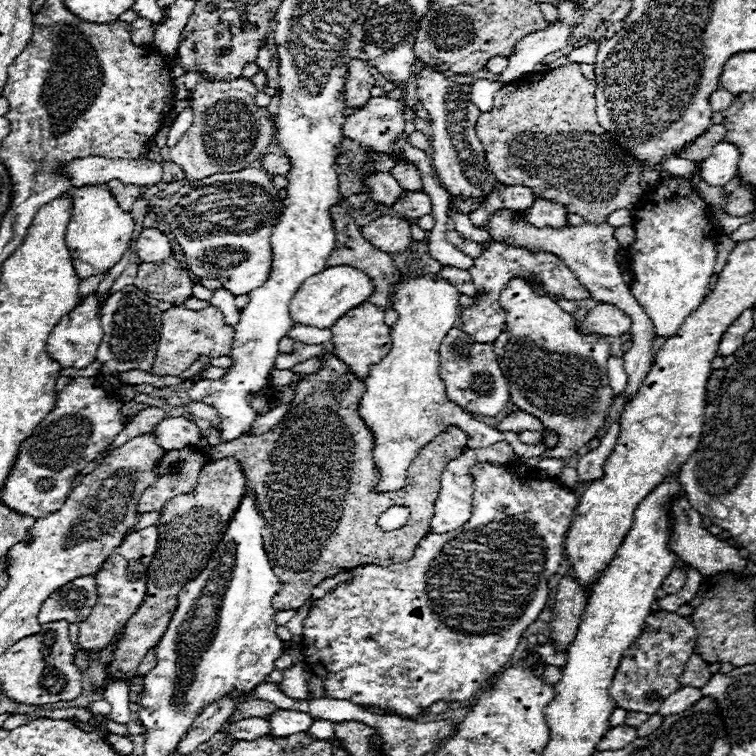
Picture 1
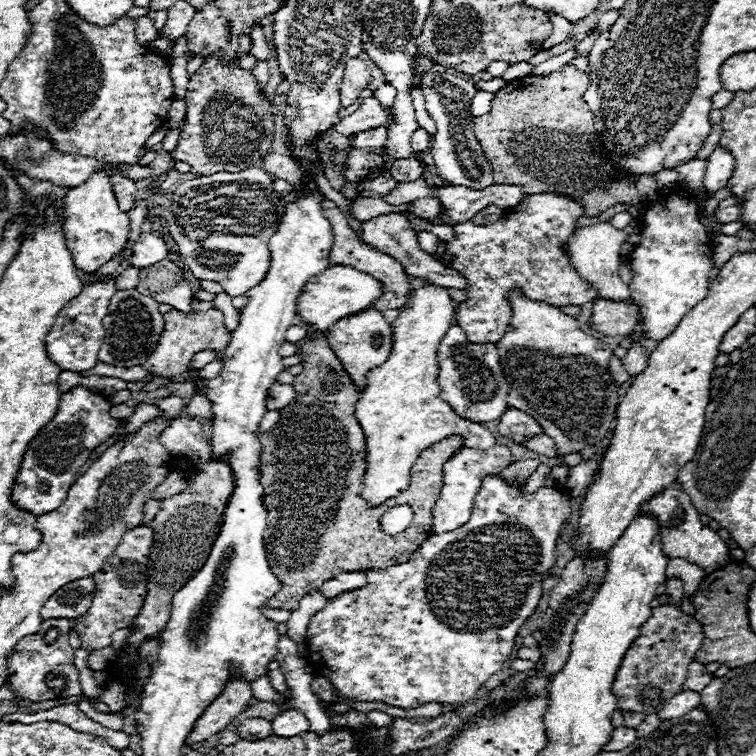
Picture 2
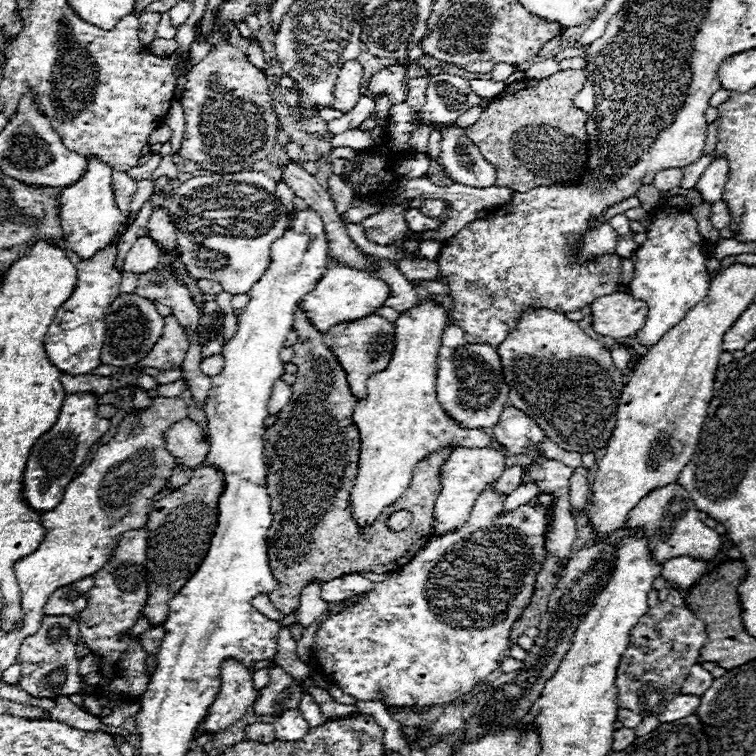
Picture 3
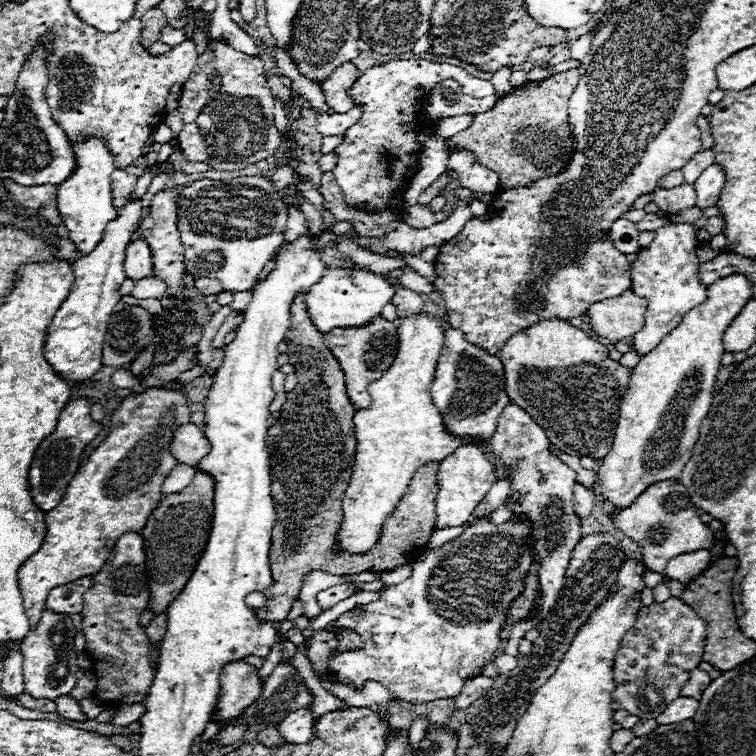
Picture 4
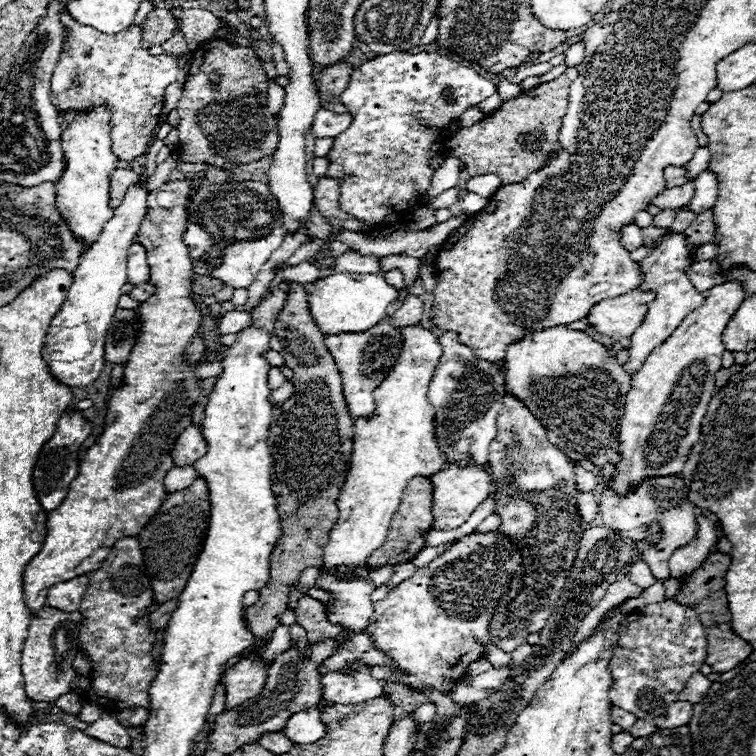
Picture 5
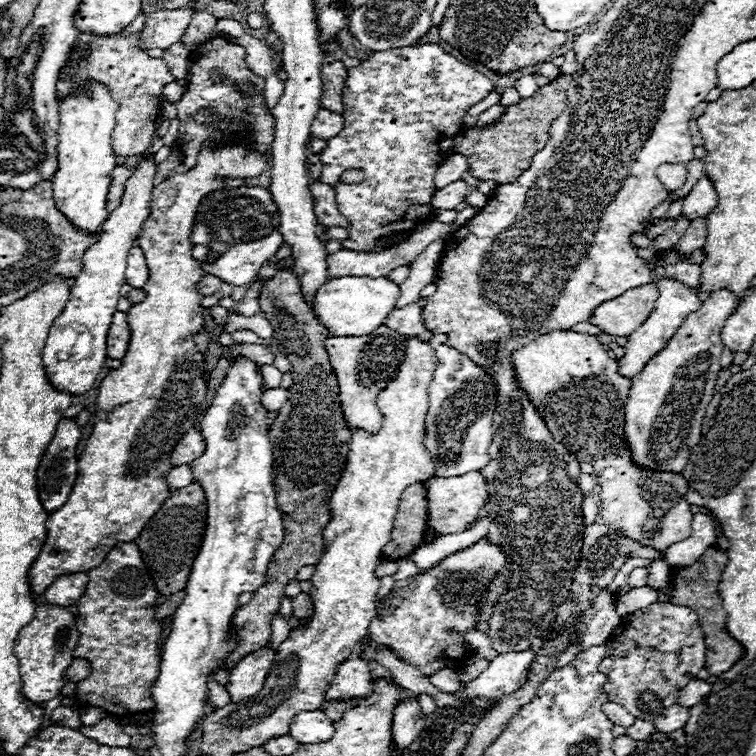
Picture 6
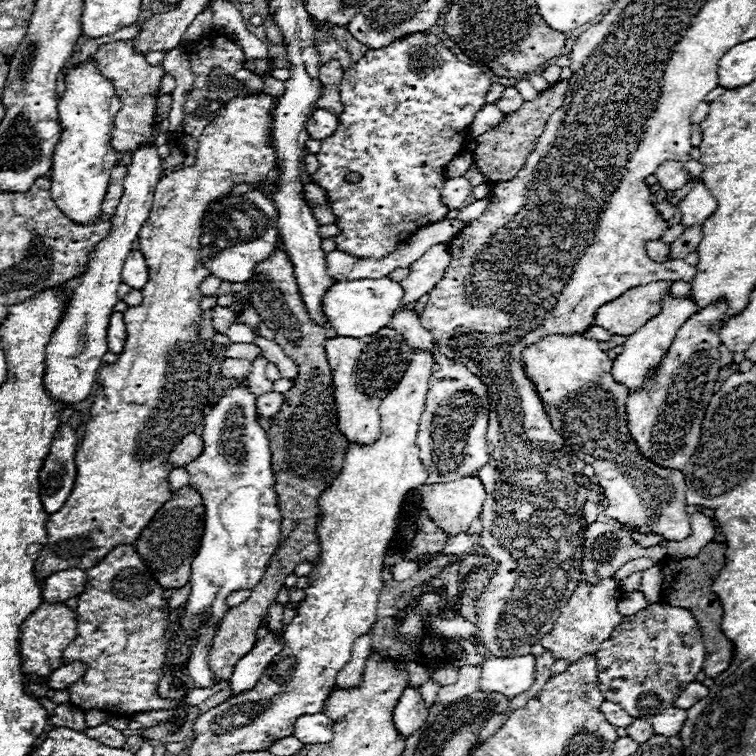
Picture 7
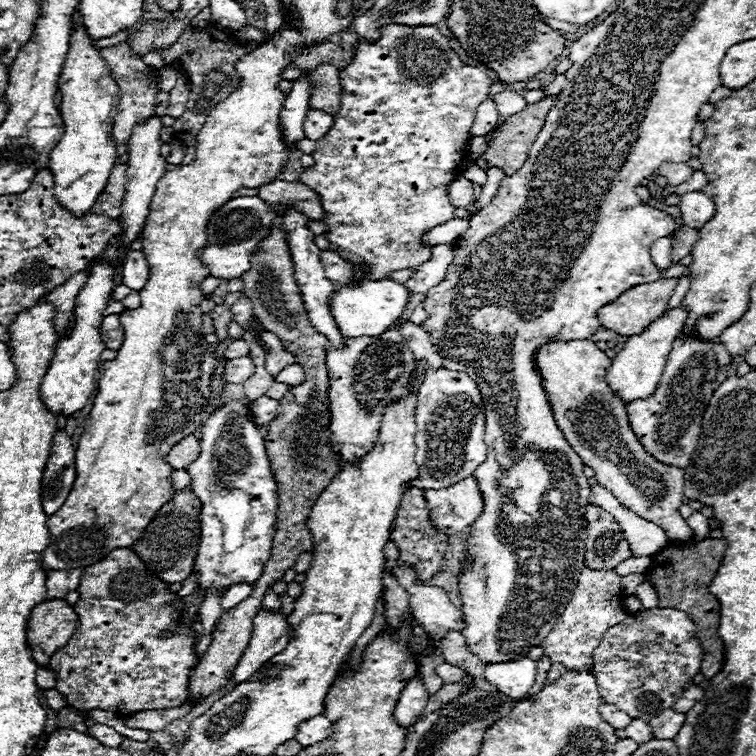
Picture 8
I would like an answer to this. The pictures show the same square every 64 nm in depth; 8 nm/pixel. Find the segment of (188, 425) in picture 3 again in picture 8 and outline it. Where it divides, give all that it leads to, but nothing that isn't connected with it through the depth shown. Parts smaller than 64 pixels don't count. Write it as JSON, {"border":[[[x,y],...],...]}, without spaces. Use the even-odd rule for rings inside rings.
{"border":[[[192,434],[192,436],[186,436],[184,440],[180,440],[180,444],[172,446],[172,452],[168,452],[166,460],[168,460],[168,464],[172,464],[174,470],[186,470],[188,464],[192,460],[196,460],[198,454],[200,454],[200,440]]]}

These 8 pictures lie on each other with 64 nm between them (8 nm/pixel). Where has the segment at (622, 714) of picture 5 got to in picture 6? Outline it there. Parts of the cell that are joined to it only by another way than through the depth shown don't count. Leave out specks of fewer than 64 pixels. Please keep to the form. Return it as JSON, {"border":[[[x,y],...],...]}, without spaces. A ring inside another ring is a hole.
{"border":[[[614,702],[604,704],[604,712],[606,712],[606,716],[612,720],[612,724],[616,724],[616,726],[630,728],[630,726],[636,722],[636,718],[634,718],[630,712],[626,712],[620,704],[614,704]]]}

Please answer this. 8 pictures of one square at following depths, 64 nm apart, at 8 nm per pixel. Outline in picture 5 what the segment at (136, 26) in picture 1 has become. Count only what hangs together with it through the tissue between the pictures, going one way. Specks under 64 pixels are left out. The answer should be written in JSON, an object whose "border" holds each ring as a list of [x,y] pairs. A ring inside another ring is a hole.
{"border":[[[154,8],[142,22],[142,46],[150,48],[154,44],[162,44],[176,30],[174,16],[166,12],[166,8]]]}

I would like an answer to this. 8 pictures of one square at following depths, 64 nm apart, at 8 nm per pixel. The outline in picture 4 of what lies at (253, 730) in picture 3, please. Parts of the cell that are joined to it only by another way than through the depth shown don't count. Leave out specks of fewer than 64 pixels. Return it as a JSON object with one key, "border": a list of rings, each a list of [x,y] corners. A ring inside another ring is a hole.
{"border":[[[266,726],[266,728],[258,730],[258,732],[256,732],[256,740],[258,740],[260,744],[264,744],[264,746],[278,746],[278,744],[284,742],[284,740],[280,740],[280,734],[276,732],[274,726]]]}

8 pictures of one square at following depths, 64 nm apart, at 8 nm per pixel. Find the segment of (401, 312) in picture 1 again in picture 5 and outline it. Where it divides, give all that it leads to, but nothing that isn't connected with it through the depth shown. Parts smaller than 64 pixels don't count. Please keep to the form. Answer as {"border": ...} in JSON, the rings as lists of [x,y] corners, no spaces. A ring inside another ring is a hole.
{"border":[[[422,324],[418,326],[408,326],[402,330],[402,352],[398,358],[396,368],[392,368],[392,372],[388,372],[388,376],[384,378],[384,382],[374,388],[374,400],[376,400],[376,408],[372,418],[358,418],[354,422],[354,448],[352,448],[352,462],[350,462],[350,472],[346,476],[346,482],[340,490],[338,496],[338,522],[330,532],[330,540],[324,548],[324,570],[322,570],[322,578],[320,578],[320,586],[322,590],[328,590],[330,594],[336,596],[336,604],[330,606],[326,610],[328,620],[332,624],[340,624],[344,628],[350,628],[354,632],[362,632],[364,624],[368,624],[370,616],[372,616],[372,602],[370,602],[370,594],[372,590],[376,590],[376,586],[370,580],[358,580],[358,582],[338,582],[336,580],[336,572],[332,572],[334,566],[338,564],[346,564],[346,566],[360,566],[354,574],[356,576],[368,576],[370,568],[364,568],[364,560],[368,560],[368,556],[380,548],[380,544],[384,544],[386,536],[388,536],[388,528],[390,528],[390,520],[396,514],[404,488],[408,486],[408,482],[414,476],[434,476],[436,470],[440,470],[440,466],[446,462],[446,454],[440,450],[440,444],[436,440],[436,422],[434,422],[434,408],[428,402],[428,386],[430,380],[434,376],[434,370],[438,366],[442,354],[442,346],[438,342],[438,334],[430,328],[424,328]]]}

